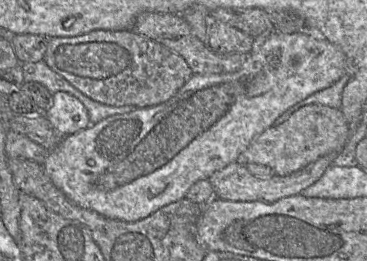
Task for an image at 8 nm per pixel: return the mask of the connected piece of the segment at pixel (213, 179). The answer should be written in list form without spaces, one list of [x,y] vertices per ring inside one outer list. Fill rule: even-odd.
[[[334,151],[318,158],[313,163],[296,171],[288,176],[274,175],[270,178],[262,179],[250,174],[246,166],[233,162],[228,164],[221,170],[214,172],[208,180],[210,181],[213,190],[214,197],[223,200],[230,201],[264,201],[275,202],[281,198],[300,194],[302,190],[314,184],[326,171],[326,169],[332,165],[335,158],[340,151]]]

